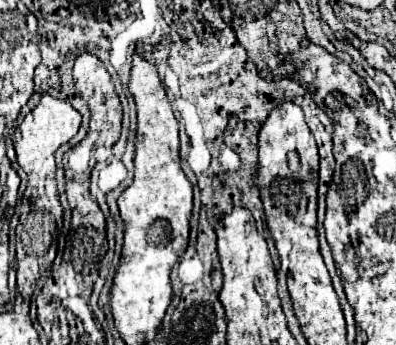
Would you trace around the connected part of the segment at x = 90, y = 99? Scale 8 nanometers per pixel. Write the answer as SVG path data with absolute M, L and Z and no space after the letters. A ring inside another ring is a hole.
M82 53L76 63L74 63L74 83L76 83L76 91L78 95L86 101L86 105L90 107L90 133L86 135L86 139L92 139L90 143L94 143L96 139L100 139L100 133L104 129L120 129L120 121L122 121L122 107L120 107L120 99L114 91L114 83L110 79L110 73L106 71L104 63L92 55L92 53Z

